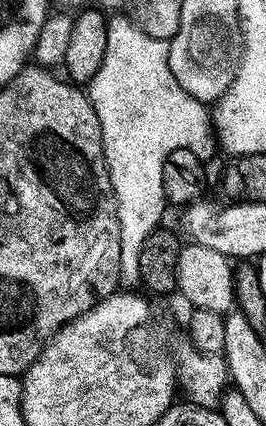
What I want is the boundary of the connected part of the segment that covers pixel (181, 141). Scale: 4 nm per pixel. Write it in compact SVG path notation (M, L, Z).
M111 16L108 20L108 51L100 71L88 82L88 96L100 119L100 131L104 143L106 166L116 195L116 207L120 219L120 271L123 282L138 281L140 275L140 251L155 229L159 228L162 208L168 202L164 195L162 172L164 159L177 149L190 149L193 153L207 155L216 149L216 134L212 113L203 102L185 89L170 69L170 46L160 39L152 39L129 16Z

